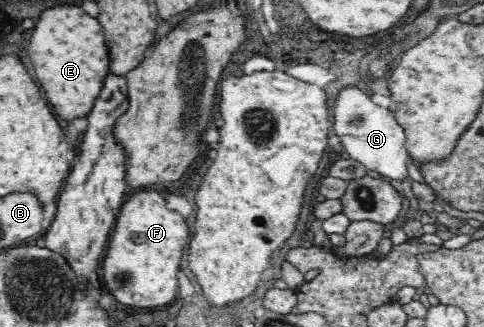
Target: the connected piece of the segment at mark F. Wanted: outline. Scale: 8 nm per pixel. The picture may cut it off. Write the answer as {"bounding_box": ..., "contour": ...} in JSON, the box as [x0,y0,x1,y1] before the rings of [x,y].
{"bounding_box":[99,188,189,306],"contour":[[[148,188],[129,190],[121,205],[121,212],[118,212],[101,260],[103,274],[99,276],[99,280],[103,288],[107,288],[109,294],[113,294],[113,298],[121,304],[131,306],[167,304],[178,292],[175,272],[180,268],[179,260],[184,256],[183,250],[188,246],[187,240],[189,240],[189,227],[185,223],[185,217],[174,210],[169,210],[159,192]]]}

